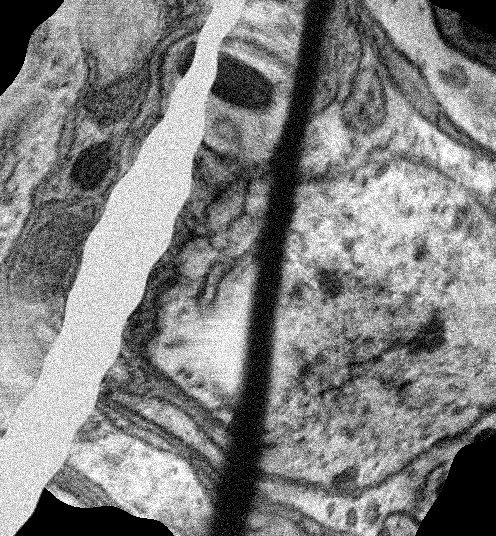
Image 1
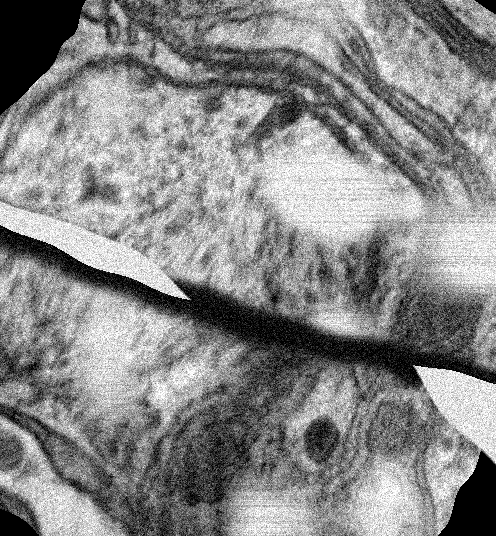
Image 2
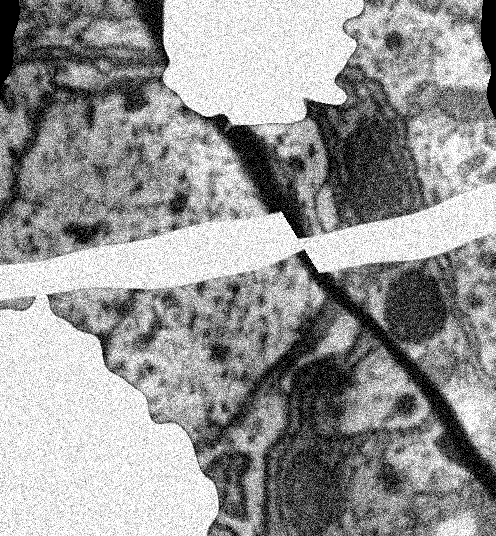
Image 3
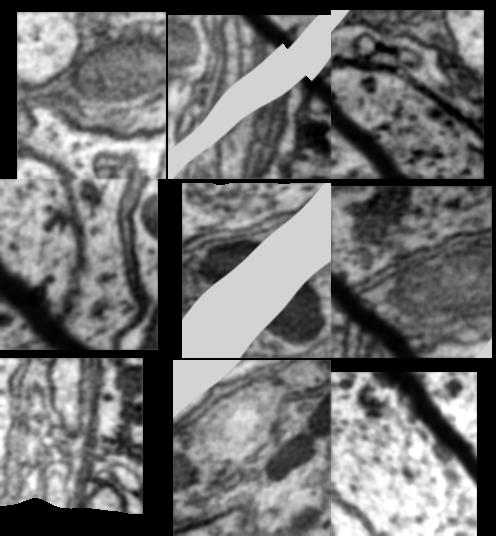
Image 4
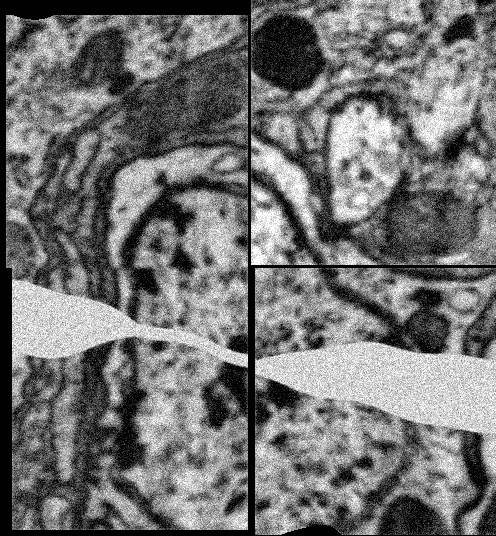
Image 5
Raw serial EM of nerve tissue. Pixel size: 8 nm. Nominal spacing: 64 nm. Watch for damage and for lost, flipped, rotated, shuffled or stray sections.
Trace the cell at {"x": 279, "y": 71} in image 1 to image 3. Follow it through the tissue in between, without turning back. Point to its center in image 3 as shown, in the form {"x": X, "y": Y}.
{"x": 378, "y": 394}

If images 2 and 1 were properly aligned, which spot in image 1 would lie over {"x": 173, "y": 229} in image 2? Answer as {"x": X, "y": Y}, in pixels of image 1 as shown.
{"x": 330, "y": 349}

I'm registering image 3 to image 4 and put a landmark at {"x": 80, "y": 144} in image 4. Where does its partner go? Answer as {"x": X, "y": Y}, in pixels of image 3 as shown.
{"x": 243, "y": 438}

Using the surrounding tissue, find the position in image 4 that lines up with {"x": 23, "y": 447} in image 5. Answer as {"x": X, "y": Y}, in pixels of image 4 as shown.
{"x": 25, "y": 417}

